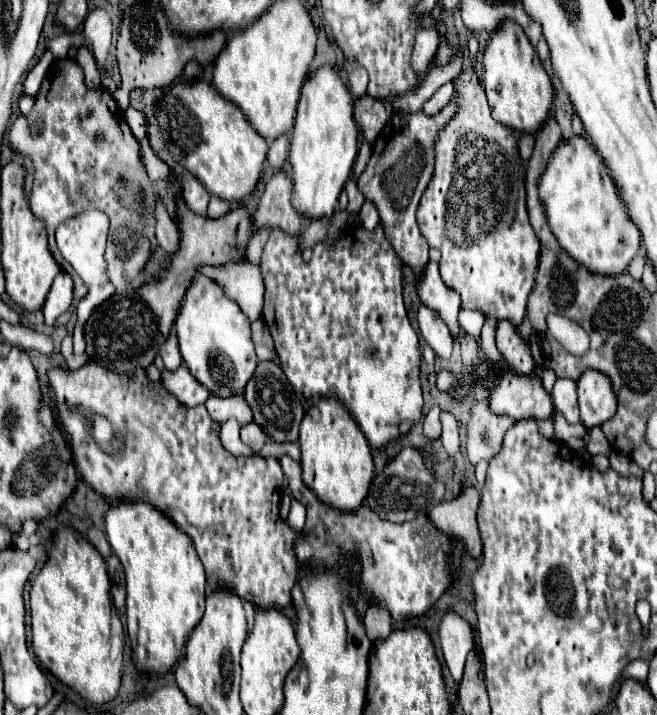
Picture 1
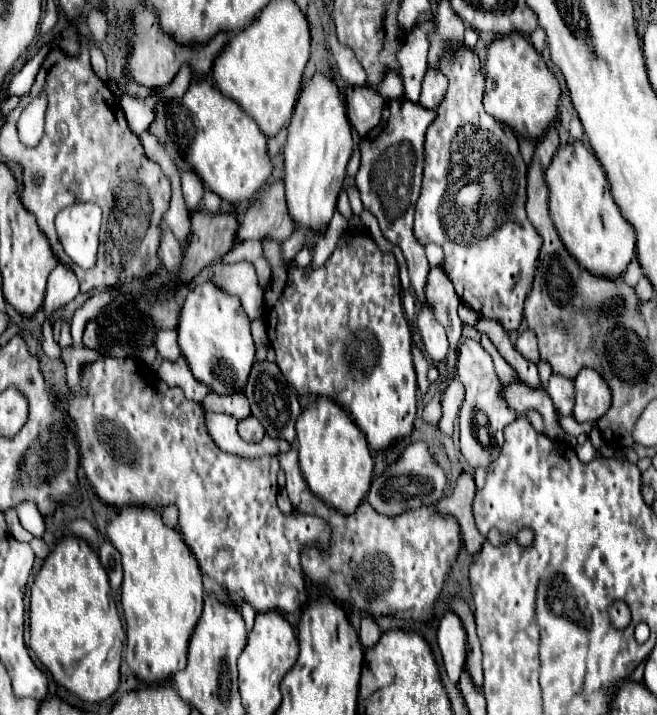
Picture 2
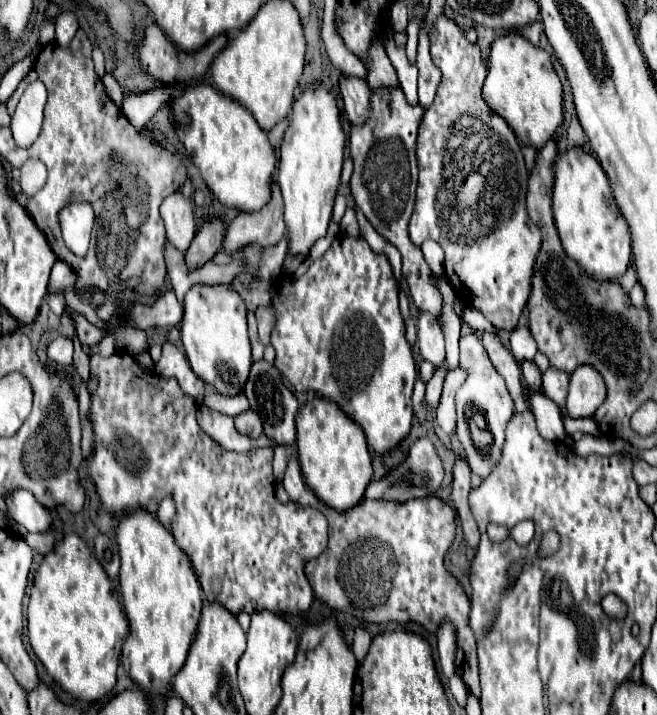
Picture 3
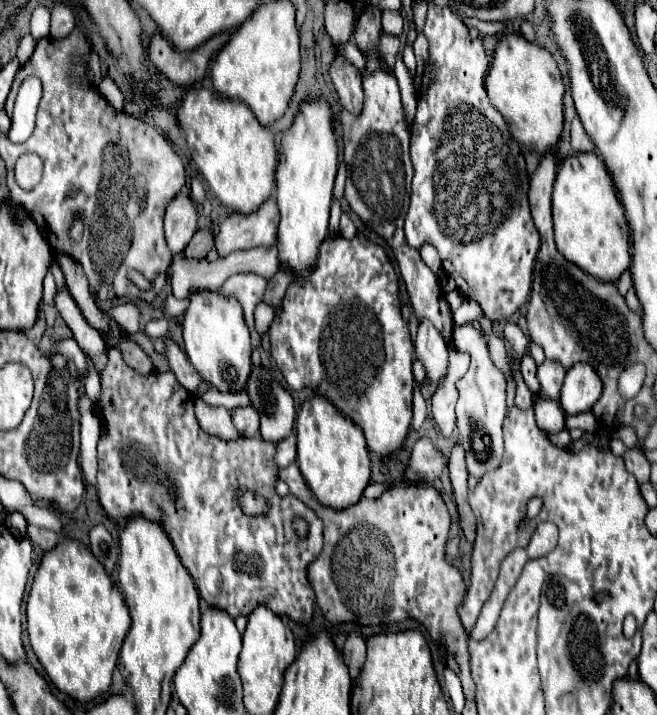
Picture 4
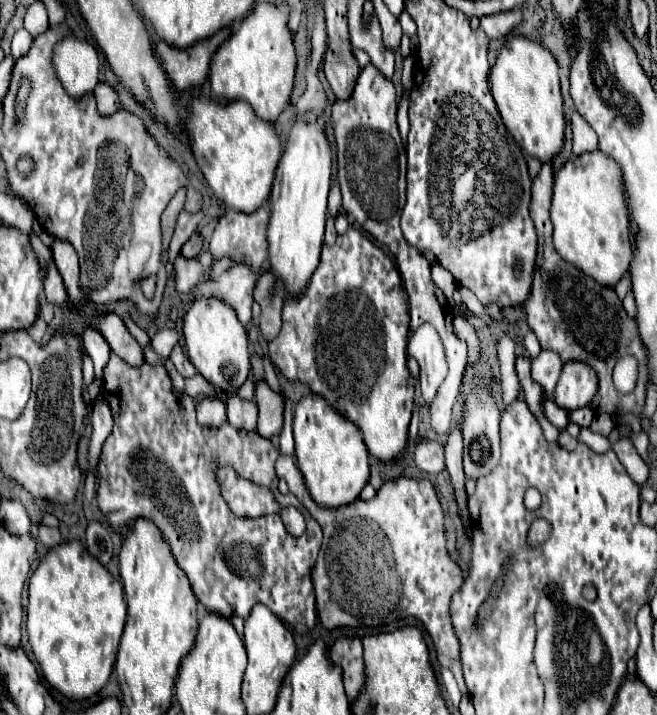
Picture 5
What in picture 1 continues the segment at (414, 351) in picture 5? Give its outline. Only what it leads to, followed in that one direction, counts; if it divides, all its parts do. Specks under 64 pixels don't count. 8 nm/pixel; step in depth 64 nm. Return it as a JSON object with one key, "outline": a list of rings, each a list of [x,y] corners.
{"outline":[[[420,304],[420,308],[418,308],[418,324],[420,324],[422,338],[434,350],[434,354],[438,358],[448,360],[452,356],[454,338],[448,332],[448,326],[444,324],[444,320],[440,320],[440,316],[436,316],[436,312],[432,312],[428,306]]]}

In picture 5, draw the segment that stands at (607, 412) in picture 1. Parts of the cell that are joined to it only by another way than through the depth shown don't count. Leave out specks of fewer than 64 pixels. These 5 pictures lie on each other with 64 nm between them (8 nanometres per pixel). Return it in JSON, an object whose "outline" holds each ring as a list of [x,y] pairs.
{"outline":[[[568,362],[562,368],[560,382],[554,392],[554,402],[572,412],[578,408],[584,408],[592,402],[592,396],[596,396],[596,372],[588,368],[584,362]]]}

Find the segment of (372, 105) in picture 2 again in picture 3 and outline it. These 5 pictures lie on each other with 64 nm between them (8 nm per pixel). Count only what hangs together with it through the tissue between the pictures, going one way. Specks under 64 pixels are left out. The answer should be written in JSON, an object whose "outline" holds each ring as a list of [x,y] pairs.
{"outline":[[[344,78],[340,80],[340,94],[344,100],[344,112],[350,124],[364,124],[370,112],[370,86],[366,80]]]}

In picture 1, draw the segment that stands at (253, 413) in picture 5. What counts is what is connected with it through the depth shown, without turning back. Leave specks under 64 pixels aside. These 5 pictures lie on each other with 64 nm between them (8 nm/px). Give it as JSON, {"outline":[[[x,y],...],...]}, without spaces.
{"outline":[[[256,422],[242,426],[240,436],[242,436],[242,442],[244,442],[246,446],[250,446],[250,448],[252,448],[252,452],[254,452],[254,454],[258,454],[258,452],[262,450],[264,442],[266,442],[266,434],[264,434],[264,430],[262,430]]]}

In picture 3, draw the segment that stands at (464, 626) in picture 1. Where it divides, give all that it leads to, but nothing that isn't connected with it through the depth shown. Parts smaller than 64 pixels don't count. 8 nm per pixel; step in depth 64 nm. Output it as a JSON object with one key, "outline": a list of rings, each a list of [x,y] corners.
{"outline":[[[444,622],[438,628],[438,652],[440,652],[440,664],[446,678],[452,678],[456,674],[456,630],[452,624]]]}

